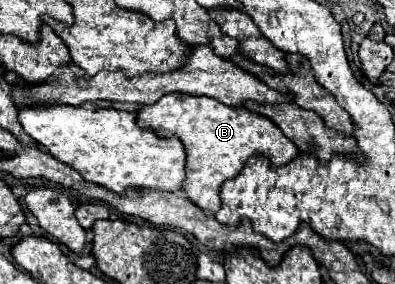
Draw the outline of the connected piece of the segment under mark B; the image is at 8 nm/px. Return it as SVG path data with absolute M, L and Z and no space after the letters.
M165 94L159 102L143 106L137 112L139 126L151 126L159 136L177 136L187 150L187 178L183 182L183 192L201 210L215 214L221 206L221 186L225 180L235 178L251 156L269 158L271 166L285 166L295 156L299 148L269 120L245 108L223 106L215 98L193 96L193 94Z

